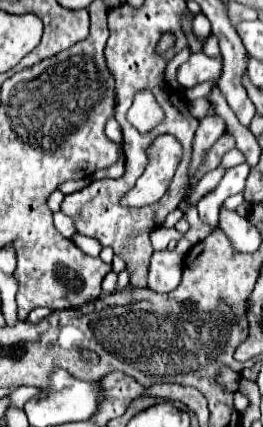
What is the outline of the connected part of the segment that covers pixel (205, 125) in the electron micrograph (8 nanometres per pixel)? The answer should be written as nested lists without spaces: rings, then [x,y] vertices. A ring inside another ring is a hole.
[[[217,114],[213,116],[207,116],[205,120],[201,120],[199,128],[197,128],[197,134],[195,134],[195,140],[193,140],[193,160],[191,160],[191,168],[189,168],[189,180],[191,180],[191,186],[195,184],[195,170],[199,168],[199,164],[203,162],[203,156],[205,152],[215,144],[215,140],[225,132],[225,120]]]

